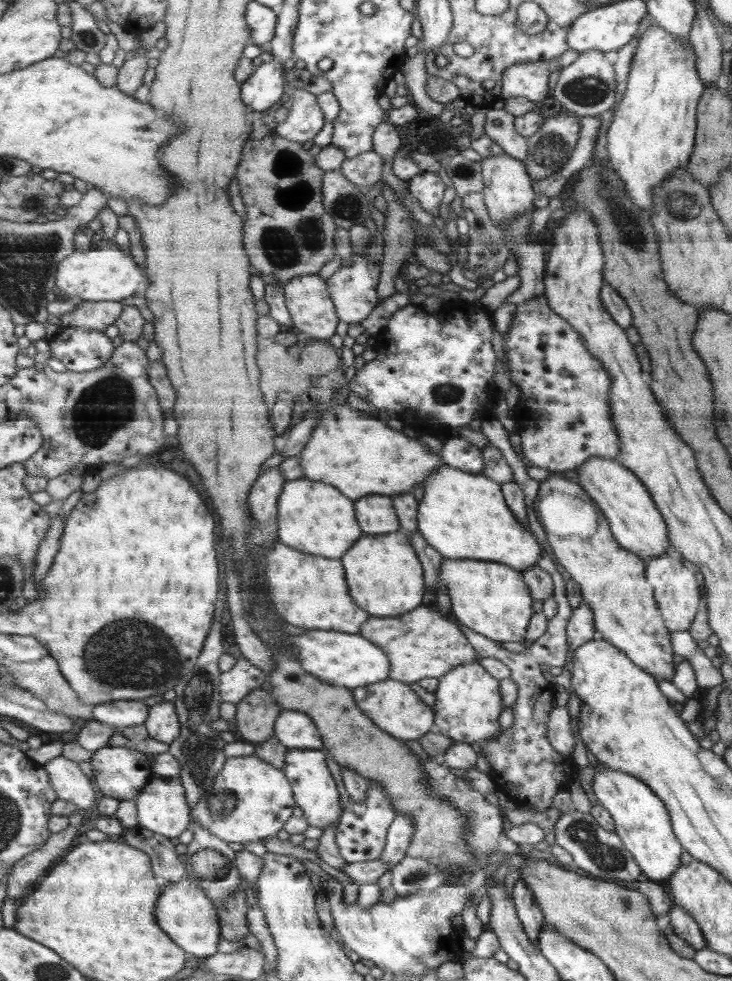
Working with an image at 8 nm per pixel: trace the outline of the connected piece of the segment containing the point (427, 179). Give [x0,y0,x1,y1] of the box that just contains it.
[408,171,446,218]

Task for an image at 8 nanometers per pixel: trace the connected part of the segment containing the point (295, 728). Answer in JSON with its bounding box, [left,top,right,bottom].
[277,710,324,749]

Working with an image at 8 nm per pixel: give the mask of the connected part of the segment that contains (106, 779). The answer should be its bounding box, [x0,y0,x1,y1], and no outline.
[91,745,156,801]

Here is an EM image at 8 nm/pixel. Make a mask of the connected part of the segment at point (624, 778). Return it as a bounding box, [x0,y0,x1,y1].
[592,768,682,881]

